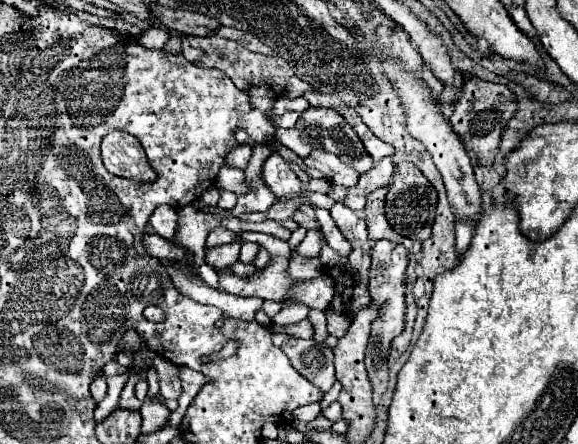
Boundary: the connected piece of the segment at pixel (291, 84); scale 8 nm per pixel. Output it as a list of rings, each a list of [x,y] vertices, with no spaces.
[[[292,77],[290,81],[288,81],[288,87],[286,87],[286,97],[302,97],[302,93],[304,91],[308,91],[308,89],[312,89],[308,83],[304,83],[304,81],[300,81],[298,77]]]

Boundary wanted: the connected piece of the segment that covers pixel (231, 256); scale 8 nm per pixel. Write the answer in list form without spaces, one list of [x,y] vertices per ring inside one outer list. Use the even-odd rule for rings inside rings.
[[[234,241],[230,245],[220,245],[220,247],[214,247],[214,249],[208,249],[206,251],[206,257],[208,257],[208,265],[210,267],[218,267],[218,269],[224,269],[224,267],[230,267],[240,255],[240,243]]]

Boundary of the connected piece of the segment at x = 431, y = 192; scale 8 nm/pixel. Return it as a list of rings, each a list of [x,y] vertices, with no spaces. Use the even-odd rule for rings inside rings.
[[[400,163],[394,167],[393,181],[386,197],[386,219],[392,225],[396,233],[408,239],[428,239],[432,221],[434,221],[434,211],[436,211],[436,189],[428,183],[428,179],[414,167],[414,163]],[[420,231],[420,235],[418,235]]]

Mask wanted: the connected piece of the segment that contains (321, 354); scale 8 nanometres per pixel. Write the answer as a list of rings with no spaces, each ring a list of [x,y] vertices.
[[[294,339],[294,351],[284,351],[290,357],[292,367],[306,377],[308,381],[316,383],[322,391],[328,391],[334,385],[334,355],[330,347],[320,345],[316,341]]]

